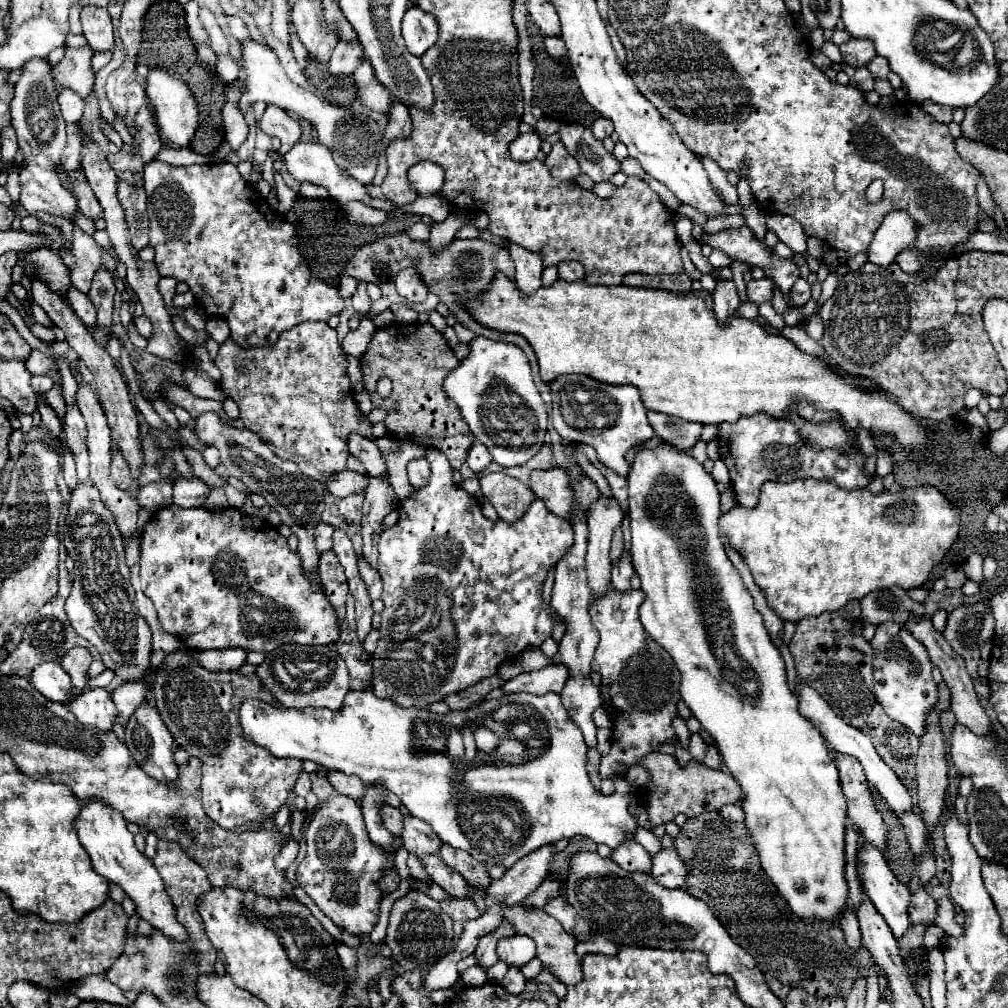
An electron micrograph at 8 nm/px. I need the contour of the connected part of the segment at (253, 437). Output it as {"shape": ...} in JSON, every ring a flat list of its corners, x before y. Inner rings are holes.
{"shape":[[215,412,201,414,195,420,195,432,205,444,211,444,221,452,221,466,225,468,227,476,239,478,247,488,251,488,253,494,261,494,267,500,267,504,279,512,283,524,291,526,293,534,299,538,299,556,303,560,305,572,311,572,313,568,317,568,319,554,315,550,313,532,315,532,315,526,321,522,321,512,325,508,323,484,303,476,303,472,299,472,295,462,277,458,255,432,237,430,221,424,221,418]]}

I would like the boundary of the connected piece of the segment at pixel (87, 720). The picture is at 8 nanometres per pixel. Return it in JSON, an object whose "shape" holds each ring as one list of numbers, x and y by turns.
{"shape":[[103,688,87,690,75,700,71,700,71,706,67,706,81,724,95,726,101,732,113,730,115,720,119,718,119,712,111,700,111,694]]}

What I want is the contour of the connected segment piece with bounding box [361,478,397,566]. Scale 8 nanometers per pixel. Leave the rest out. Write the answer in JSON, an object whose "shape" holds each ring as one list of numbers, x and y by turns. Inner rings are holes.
{"shape":[[369,478,369,486,365,490,363,502,363,558,375,566,377,562,377,544,379,534,385,530,383,520,385,516,397,508,397,498,393,488,383,478]]}

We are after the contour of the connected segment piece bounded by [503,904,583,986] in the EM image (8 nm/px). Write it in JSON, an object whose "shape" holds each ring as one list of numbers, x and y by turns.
{"shape":[[515,904,515,906,503,906,503,912,505,912,505,920,511,920,515,924,515,930,517,934,527,934,529,938,535,940,537,944,537,958,549,968,549,972,559,980,563,982,565,986,573,986,577,984,579,980,583,980,583,970,581,970,581,960,579,956,575,954,575,946,577,946,577,940,567,934,561,924,551,918,549,914,545,914,545,910,537,910,537,908,531,908,531,910,525,910,523,906]]}

